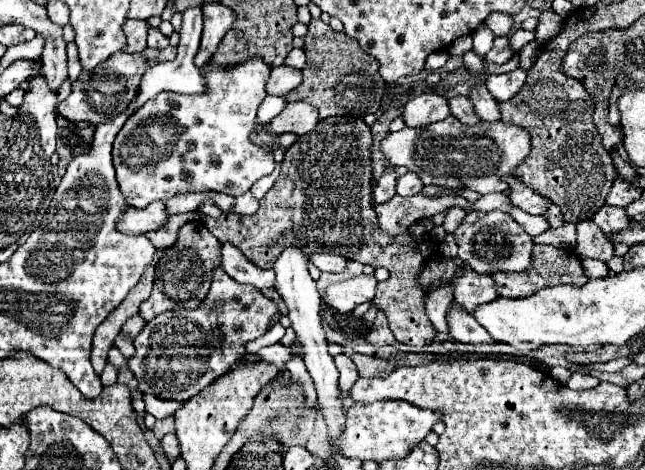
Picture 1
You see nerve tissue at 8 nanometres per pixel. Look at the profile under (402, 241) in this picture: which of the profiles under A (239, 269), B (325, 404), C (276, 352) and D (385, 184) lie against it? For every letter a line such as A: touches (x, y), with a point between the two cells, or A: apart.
A: touches (243, 254)
B: touches (288, 246)
C: apart
D: touches (372, 194)

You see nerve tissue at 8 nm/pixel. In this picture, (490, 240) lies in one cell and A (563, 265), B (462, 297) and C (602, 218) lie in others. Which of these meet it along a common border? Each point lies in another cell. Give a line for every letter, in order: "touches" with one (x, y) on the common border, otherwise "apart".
A: touches (519, 271)
B: touches (476, 270)
C: apart

